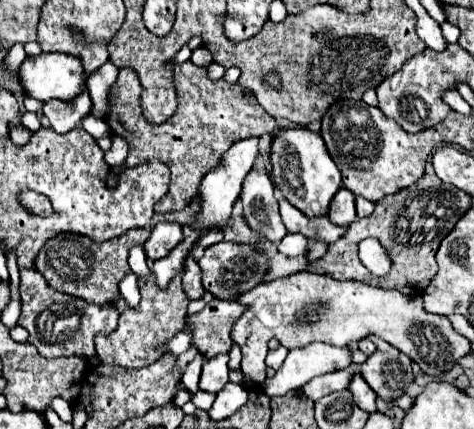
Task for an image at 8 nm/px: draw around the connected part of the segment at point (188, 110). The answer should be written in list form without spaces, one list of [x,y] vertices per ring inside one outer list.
[[[190,59],[182,65],[174,67],[174,87],[178,97],[178,109],[174,117],[166,119],[164,125],[154,125],[142,117],[140,93],[142,83],[138,83],[138,75],[134,69],[124,67],[120,69],[118,81],[110,91],[110,111],[106,123],[110,125],[114,135],[120,135],[128,141],[128,159],[122,167],[148,163],[150,159],[158,159],[168,165],[170,169],[170,189],[168,193],[156,203],[156,213],[178,211],[190,203],[198,195],[198,185],[202,177],[218,165],[226,149],[230,149],[236,141],[246,137],[260,137],[264,133],[274,133],[278,129],[274,117],[270,117],[256,97],[242,87],[240,83],[226,83],[210,81],[206,67],[194,65]]]

